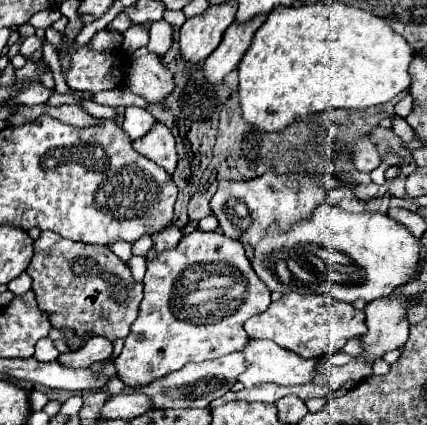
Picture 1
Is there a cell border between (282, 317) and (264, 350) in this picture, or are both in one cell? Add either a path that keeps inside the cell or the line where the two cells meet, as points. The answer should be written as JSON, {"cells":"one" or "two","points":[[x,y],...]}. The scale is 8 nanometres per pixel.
{"cells":"two","points":[[248,338],[267,339],[298,354],[301,358],[319,359]]}

